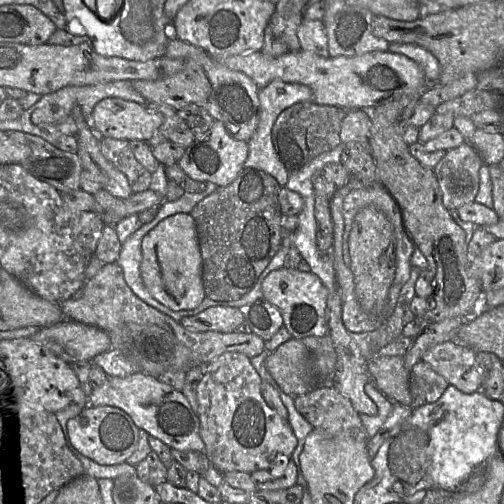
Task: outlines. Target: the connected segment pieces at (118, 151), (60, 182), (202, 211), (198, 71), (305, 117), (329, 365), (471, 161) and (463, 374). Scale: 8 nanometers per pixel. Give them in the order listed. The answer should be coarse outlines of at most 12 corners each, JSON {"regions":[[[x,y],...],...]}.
{"regions":[[[103,137],[104,157],[127,177],[133,193],[150,188],[152,173],[129,141]],[[15,130],[8,135],[29,148],[20,164],[60,193],[81,189],[77,152]],[[244,167],[190,212],[210,299],[243,297],[280,249],[279,192]],[[170,37],[164,55],[184,68],[134,80],[148,101],[188,104],[249,141],[259,86],[200,47]],[[301,101],[272,128],[290,173],[342,144],[346,109]],[[292,337],[265,365],[284,393],[297,397],[333,385],[335,350],[312,356]],[[470,143],[433,168],[448,210],[474,202],[483,165]],[[451,340],[422,360],[463,393],[482,390],[476,353]]]}

